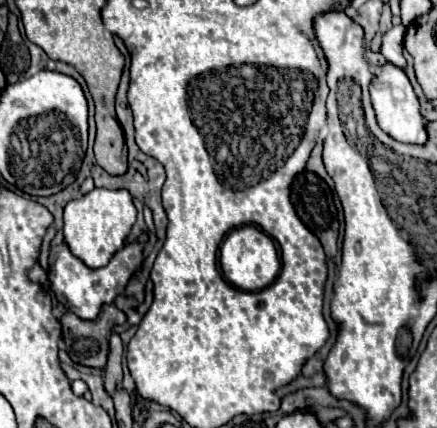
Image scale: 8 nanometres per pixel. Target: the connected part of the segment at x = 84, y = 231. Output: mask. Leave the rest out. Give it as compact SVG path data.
M94 188L78 200L70 200L64 208L64 240L68 242L74 256L78 256L86 266L100 268L110 262L110 258L124 246L124 240L136 222L136 208L132 196L126 190Z

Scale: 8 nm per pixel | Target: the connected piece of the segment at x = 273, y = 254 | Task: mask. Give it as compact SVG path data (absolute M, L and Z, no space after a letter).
M242 226L242 228L232 230L224 238L222 248L220 248L220 268L222 268L224 278L232 286L254 292L254 290L262 290L274 282L274 278L280 272L280 260L278 260L276 246L268 234L264 234L256 226Z

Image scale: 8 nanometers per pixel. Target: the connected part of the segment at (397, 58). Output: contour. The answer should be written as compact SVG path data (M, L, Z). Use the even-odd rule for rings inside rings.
M402 24L400 26L394 26L392 30L388 30L382 36L382 46L380 46L380 54L388 62L392 62L392 64L396 64L400 68L406 66L406 60L402 56L402 36L404 36L404 26Z

